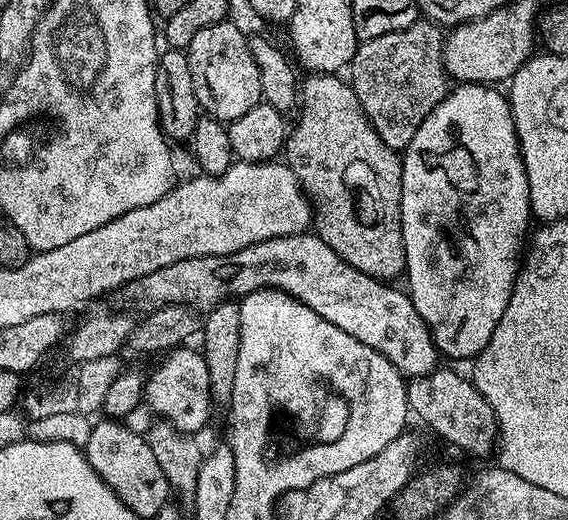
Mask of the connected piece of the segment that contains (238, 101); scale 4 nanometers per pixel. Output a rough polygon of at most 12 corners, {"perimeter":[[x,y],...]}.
{"perimeter":[[223,21],[186,49],[201,112],[225,125],[262,99],[249,36]]}

